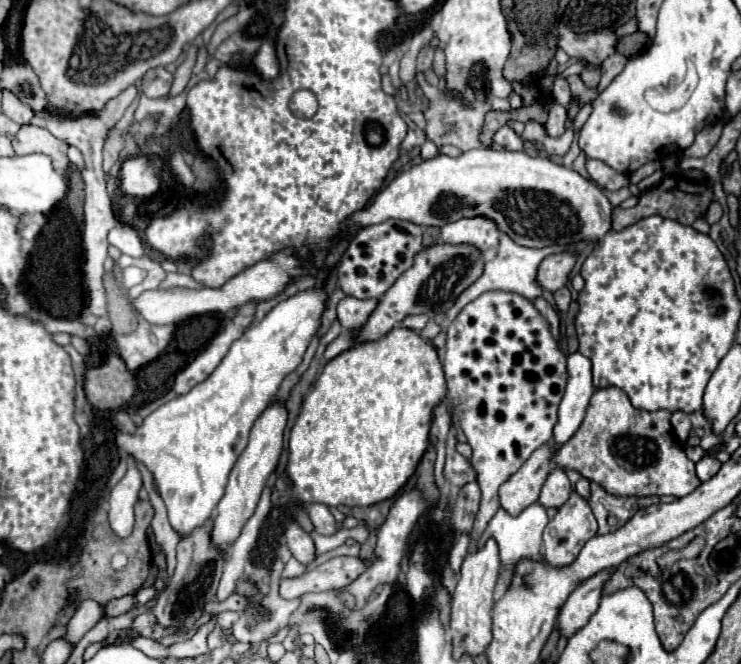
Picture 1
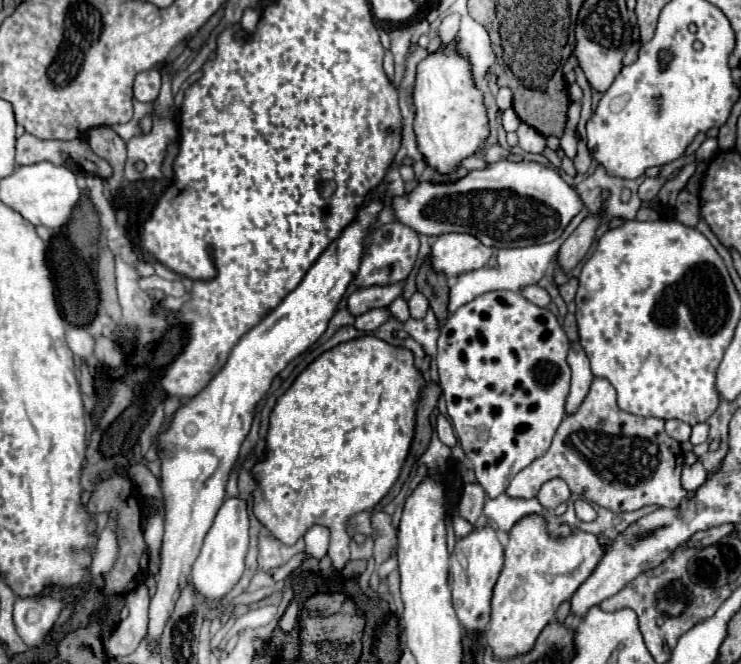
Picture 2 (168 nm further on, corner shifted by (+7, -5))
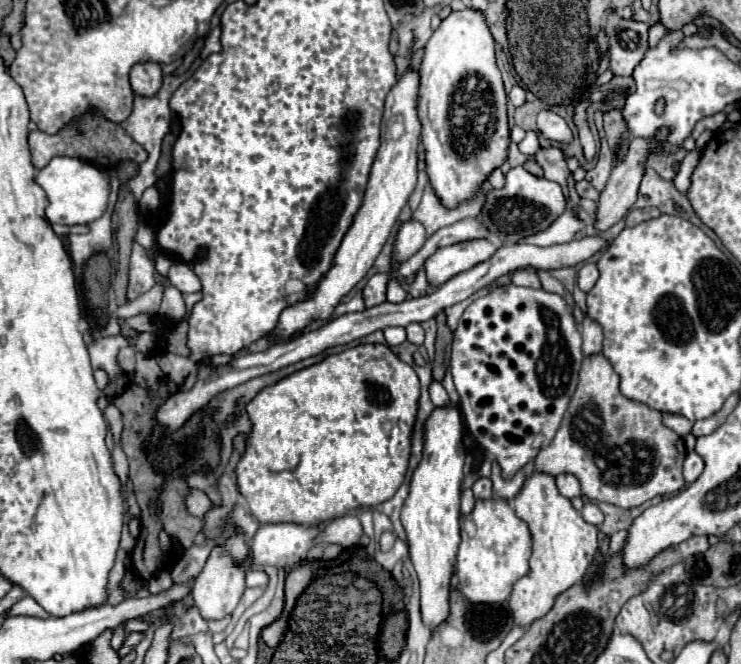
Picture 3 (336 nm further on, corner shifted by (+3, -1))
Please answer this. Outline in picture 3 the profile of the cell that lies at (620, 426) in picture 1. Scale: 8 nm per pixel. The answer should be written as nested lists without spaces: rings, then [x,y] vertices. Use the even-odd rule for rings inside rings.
[[[597,354],[597,356],[585,356],[579,372],[579,384],[567,406],[561,428],[557,430],[551,444],[541,448],[541,452],[537,454],[535,470],[553,476],[569,472],[579,478],[585,498],[597,502],[609,502],[621,508],[635,508],[651,500],[653,496],[675,494],[685,486],[685,478],[681,470],[685,454],[687,454],[685,442],[681,446],[681,436],[677,436],[673,430],[663,426],[661,412],[649,408],[647,404],[625,398],[619,390],[619,376],[615,374],[613,366],[603,354]]]

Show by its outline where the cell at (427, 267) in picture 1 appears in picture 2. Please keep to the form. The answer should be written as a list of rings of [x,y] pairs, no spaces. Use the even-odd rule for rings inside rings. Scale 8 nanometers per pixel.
[[[399,296],[397,300],[393,300],[393,304],[389,304],[389,312],[391,312],[391,318],[395,318],[399,322],[407,322],[409,320],[407,300],[403,296]]]

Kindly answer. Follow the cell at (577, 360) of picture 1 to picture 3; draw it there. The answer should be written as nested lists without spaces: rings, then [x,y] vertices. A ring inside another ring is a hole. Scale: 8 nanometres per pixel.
[[[585,316],[585,320],[581,322],[581,334],[583,334],[583,354],[585,356],[599,354],[601,346],[603,346],[601,326],[595,320],[591,320],[589,316]]]

